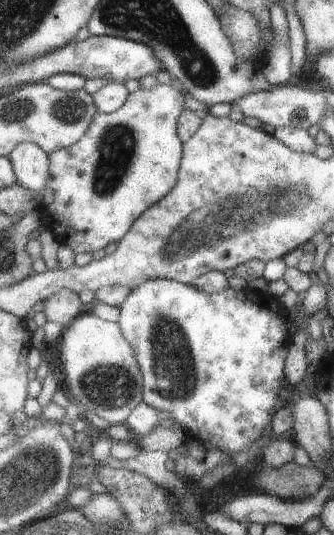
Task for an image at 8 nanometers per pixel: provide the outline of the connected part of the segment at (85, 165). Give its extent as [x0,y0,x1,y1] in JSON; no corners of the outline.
[42,85,187,254]

